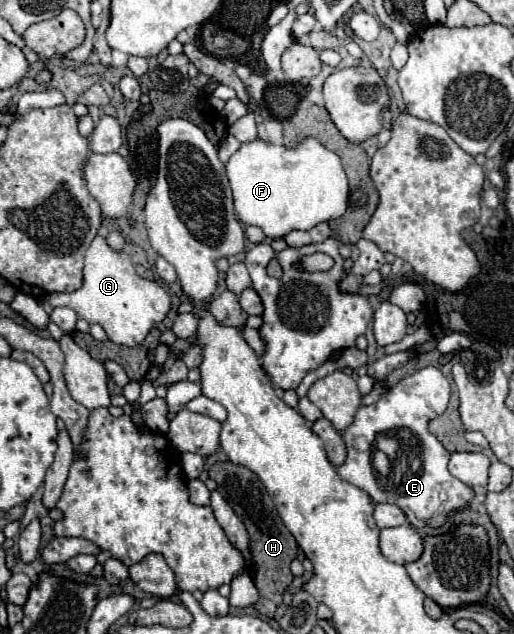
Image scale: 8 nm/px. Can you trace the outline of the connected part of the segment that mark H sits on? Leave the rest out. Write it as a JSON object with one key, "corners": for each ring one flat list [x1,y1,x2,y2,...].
{"corners":[[216,462,208,474,212,480,216,480,218,492,222,492,222,498,234,508,234,512,238,514,238,518,244,522,248,530,252,558,254,558,254,582,260,592,260,600,254,604,254,608,262,616,274,618,276,606,282,602,282,594,292,584,294,578,290,572,290,562,298,554,298,544,282,524,274,500,270,498,264,484,258,480,254,472,250,472,246,466,238,466,232,462]]}

